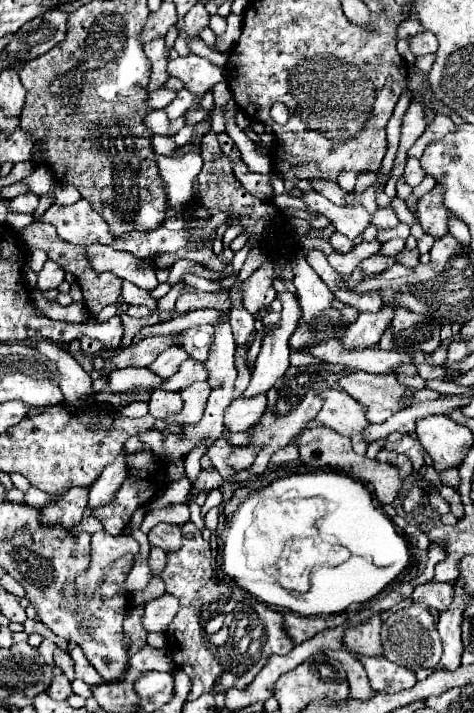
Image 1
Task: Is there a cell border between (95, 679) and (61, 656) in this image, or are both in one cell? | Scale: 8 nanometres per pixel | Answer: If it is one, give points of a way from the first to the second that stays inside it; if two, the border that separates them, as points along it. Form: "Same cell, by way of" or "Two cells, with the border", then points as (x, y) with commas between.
Two cells, with the border (68, 650), (69, 654), (71, 655), (71, 658), (74, 660), (74, 671), (76, 679)

